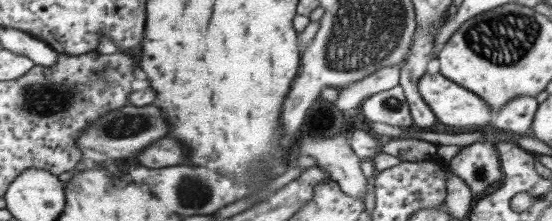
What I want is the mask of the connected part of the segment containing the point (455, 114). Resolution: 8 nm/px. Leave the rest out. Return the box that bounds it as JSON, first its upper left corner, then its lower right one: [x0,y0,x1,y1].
[416,72,494,128]

